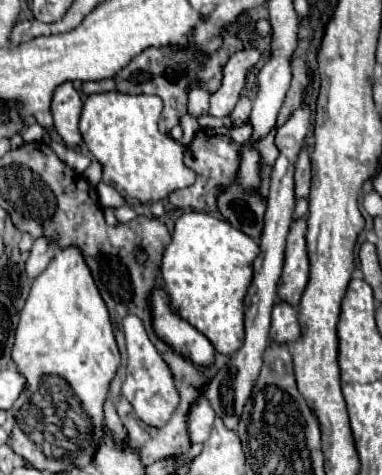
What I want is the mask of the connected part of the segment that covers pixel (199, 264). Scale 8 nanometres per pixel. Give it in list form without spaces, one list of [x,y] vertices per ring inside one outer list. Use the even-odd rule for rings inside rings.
[[[185,212],[177,218],[171,242],[163,250],[161,276],[165,282],[165,292],[169,296],[171,310],[197,328],[219,354],[235,354],[245,340],[243,332],[243,298],[253,280],[253,260],[259,254],[259,246],[241,230],[233,228],[229,222],[213,218],[207,212]]]

